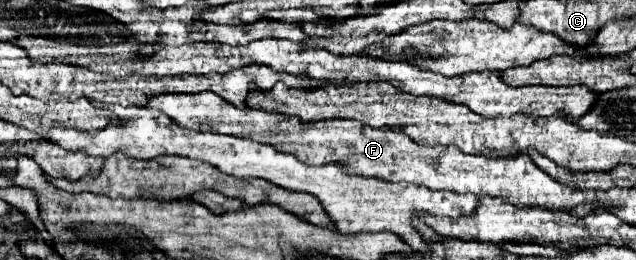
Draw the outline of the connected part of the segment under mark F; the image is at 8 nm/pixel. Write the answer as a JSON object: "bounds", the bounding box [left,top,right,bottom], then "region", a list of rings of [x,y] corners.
{"bounds":[146,92,588,212],"region":[[[214,92],[198,94],[158,94],[148,98],[146,108],[154,108],[174,118],[180,126],[230,134],[256,140],[260,144],[270,144],[280,152],[300,156],[304,164],[344,164],[350,174],[376,176],[390,182],[412,182],[426,186],[430,190],[450,190],[456,194],[476,194],[476,196],[502,196],[506,202],[518,208],[542,206],[546,210],[570,212],[576,206],[574,192],[588,192],[568,188],[552,180],[546,172],[534,166],[528,154],[516,158],[484,158],[462,154],[456,146],[422,146],[408,138],[404,132],[394,130],[374,130],[358,120],[320,120],[304,124],[298,118],[280,118],[278,112],[262,112],[252,108],[238,108]]]}

